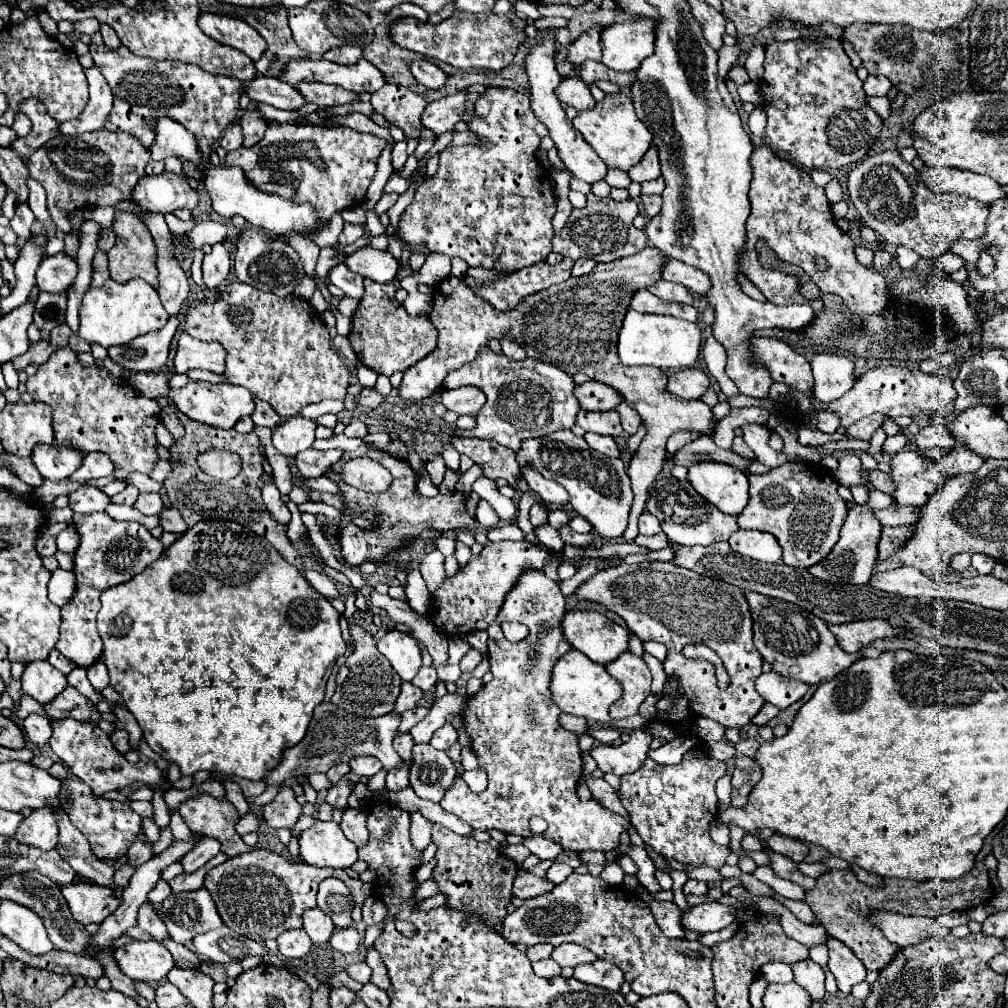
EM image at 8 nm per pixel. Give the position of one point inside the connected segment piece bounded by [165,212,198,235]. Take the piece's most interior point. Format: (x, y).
(178, 227)

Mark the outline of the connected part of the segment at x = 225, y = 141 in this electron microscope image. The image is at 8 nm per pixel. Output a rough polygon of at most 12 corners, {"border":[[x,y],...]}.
{"border":[[238,122],[230,124],[220,138],[224,150],[238,150],[244,134]]}

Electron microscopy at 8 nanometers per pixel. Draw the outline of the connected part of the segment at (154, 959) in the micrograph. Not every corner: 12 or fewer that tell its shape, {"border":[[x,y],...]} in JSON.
{"border":[[160,942],[114,950],[132,980],[160,982],[174,968]]}

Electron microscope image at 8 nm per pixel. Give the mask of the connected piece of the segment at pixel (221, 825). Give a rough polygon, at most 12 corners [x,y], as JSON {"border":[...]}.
{"border":[[198,794],[178,812],[192,832],[218,838],[228,856],[248,852],[236,808]]}

